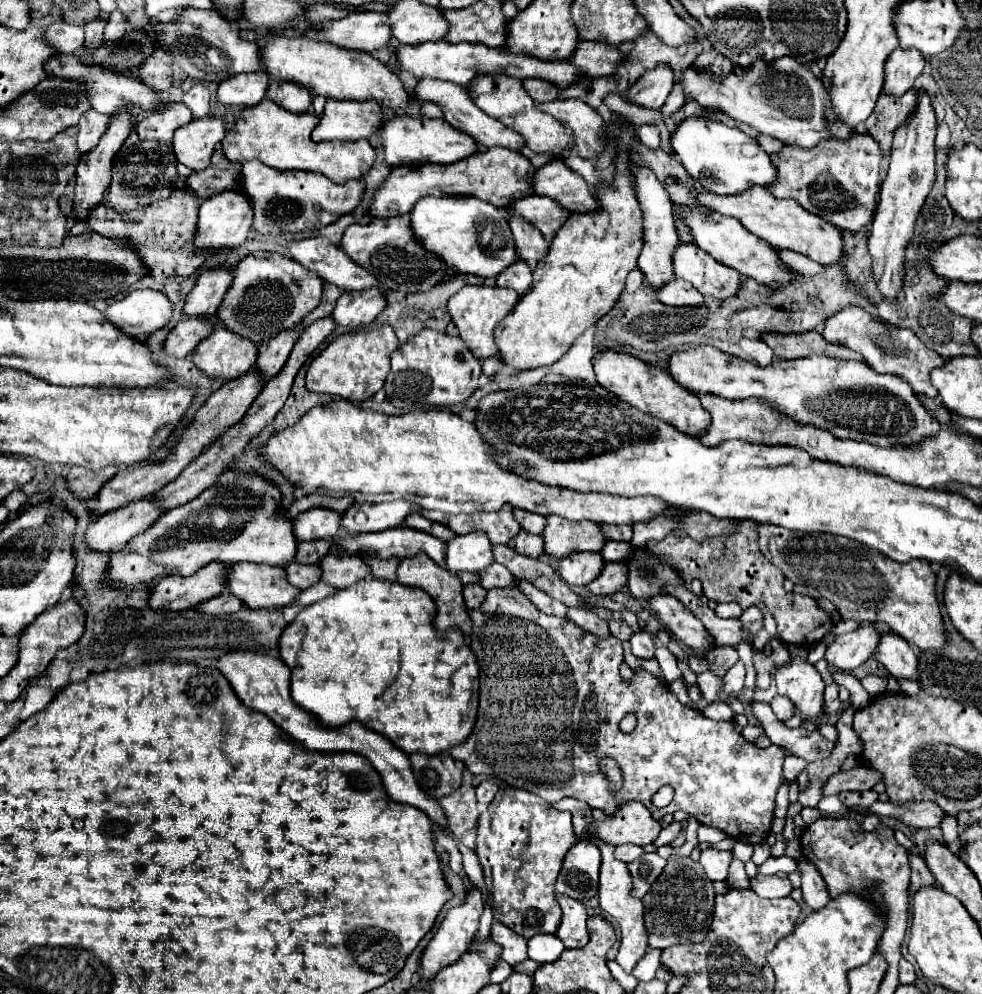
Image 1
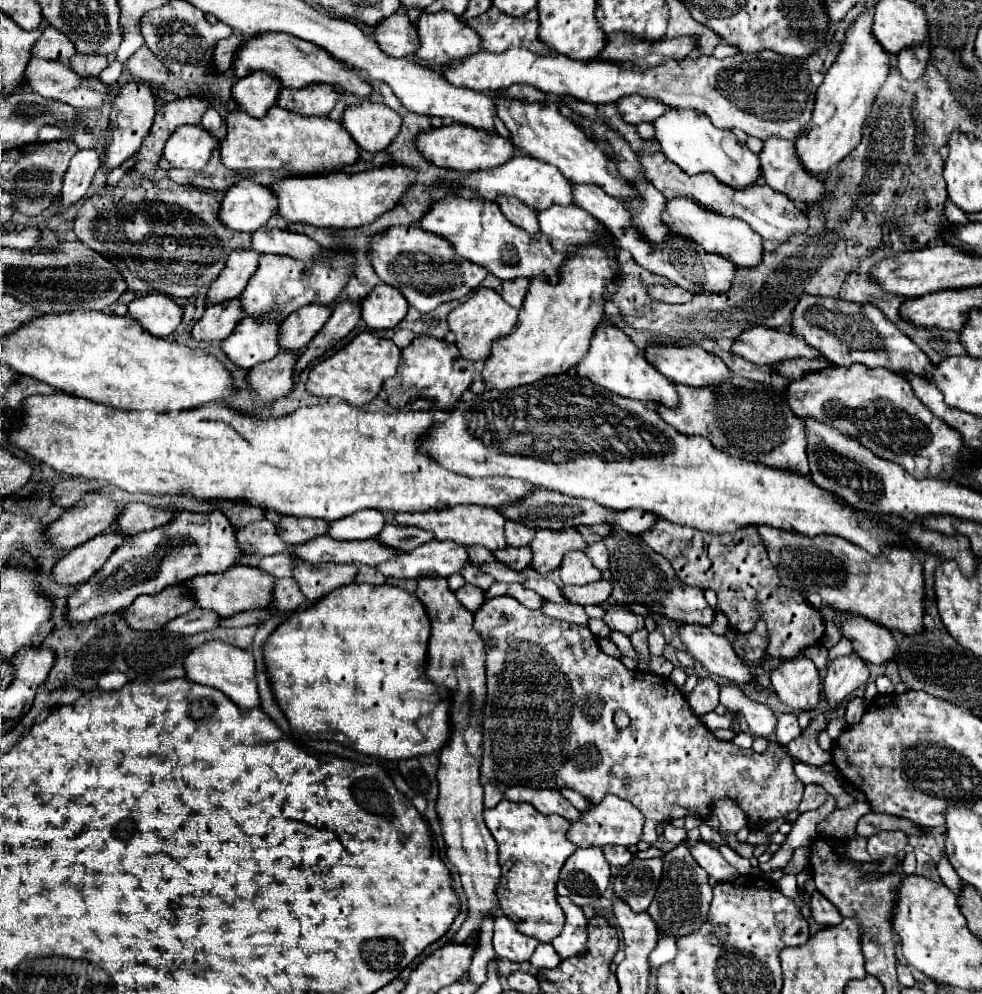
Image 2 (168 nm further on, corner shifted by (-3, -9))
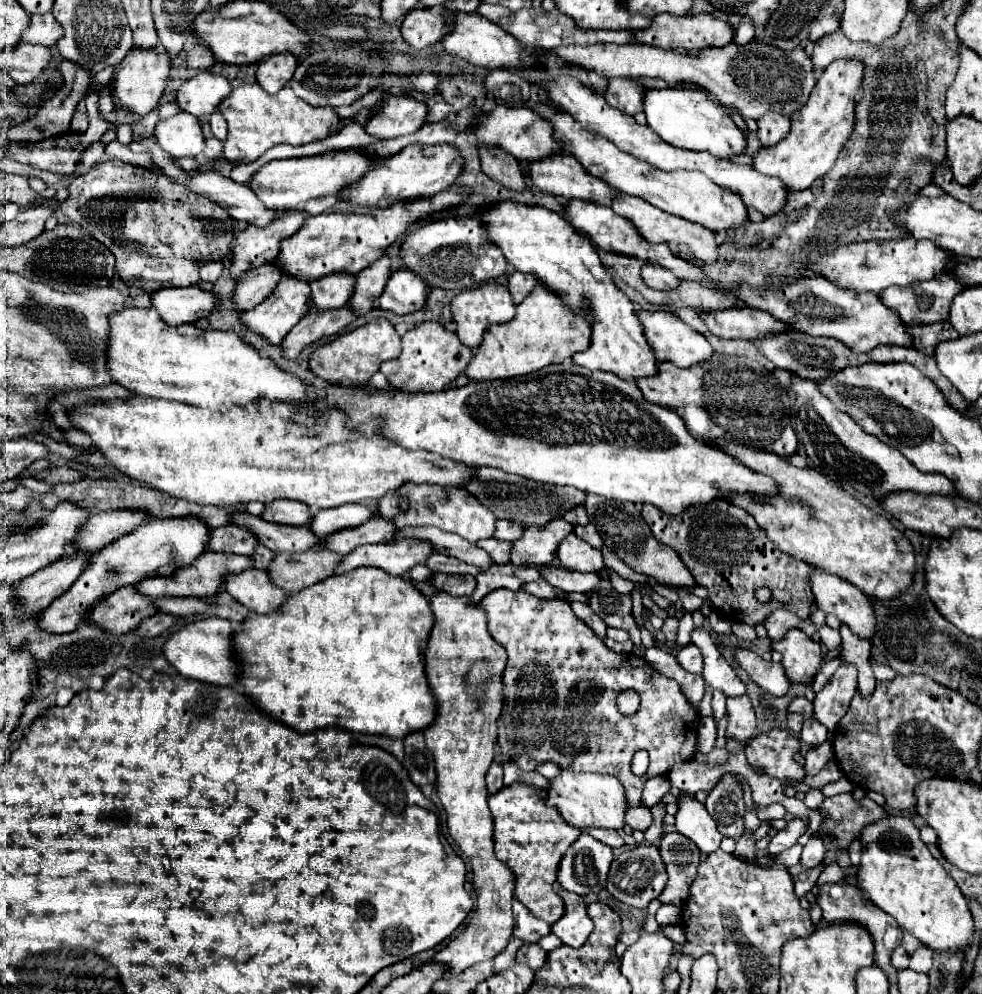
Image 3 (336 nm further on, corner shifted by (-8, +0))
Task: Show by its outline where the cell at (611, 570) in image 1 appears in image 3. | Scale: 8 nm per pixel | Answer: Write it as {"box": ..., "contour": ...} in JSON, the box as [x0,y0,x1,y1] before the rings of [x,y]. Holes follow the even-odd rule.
{"box":[541,566,601,592],"contour":[[[545,566],[541,568],[541,576],[543,580],[547,580],[551,586],[563,590],[563,592],[591,592],[601,576],[599,574],[581,574],[581,572],[571,572],[565,568],[555,568],[555,566]]]}

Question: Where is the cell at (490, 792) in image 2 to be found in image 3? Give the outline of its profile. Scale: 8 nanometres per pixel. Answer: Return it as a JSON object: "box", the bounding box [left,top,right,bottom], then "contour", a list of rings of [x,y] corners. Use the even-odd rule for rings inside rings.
{"box":[487,764,503,794],"contour":[[[491,764],[487,772],[487,790],[489,794],[495,794],[503,788],[503,768],[499,764]]]}

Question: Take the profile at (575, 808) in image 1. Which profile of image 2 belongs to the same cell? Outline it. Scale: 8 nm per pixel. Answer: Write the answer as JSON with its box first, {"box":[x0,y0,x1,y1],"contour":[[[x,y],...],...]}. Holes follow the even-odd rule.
{"box":[504,785,578,819],"contour":[[[514,785],[514,787],[508,787],[504,791],[504,799],[526,801],[526,803],[534,805],[544,815],[558,813],[564,819],[576,819],[578,817],[576,807],[570,801],[566,801],[556,789],[532,789],[532,787]]]}

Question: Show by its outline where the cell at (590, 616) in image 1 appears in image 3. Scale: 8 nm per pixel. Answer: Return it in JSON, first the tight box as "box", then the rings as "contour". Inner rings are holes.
{"box":[525,580,567,600],"contour":[[[539,580],[539,582],[529,582],[529,584],[525,586],[525,590],[527,590],[529,594],[535,594],[537,598],[563,598],[563,600],[567,600],[567,594],[565,594],[565,592],[555,590],[551,584],[547,584],[547,582],[543,582],[543,580]]]}

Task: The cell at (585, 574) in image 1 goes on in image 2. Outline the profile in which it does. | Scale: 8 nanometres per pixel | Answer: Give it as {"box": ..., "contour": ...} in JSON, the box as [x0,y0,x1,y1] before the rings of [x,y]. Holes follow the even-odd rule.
{"box":[560,551,600,585],"contour":[[[570,551],[562,559],[560,579],[564,585],[586,585],[600,579],[600,571],[582,551]]]}

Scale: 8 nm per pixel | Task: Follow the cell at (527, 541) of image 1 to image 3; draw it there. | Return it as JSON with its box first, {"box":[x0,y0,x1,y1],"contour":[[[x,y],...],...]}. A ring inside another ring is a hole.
{"box":[477,538,511,564],"contour":[[[487,538],[487,540],[477,542],[477,544],[491,554],[491,558],[495,560],[495,564],[509,564],[511,542],[503,542],[503,540],[497,540],[497,538]]]}

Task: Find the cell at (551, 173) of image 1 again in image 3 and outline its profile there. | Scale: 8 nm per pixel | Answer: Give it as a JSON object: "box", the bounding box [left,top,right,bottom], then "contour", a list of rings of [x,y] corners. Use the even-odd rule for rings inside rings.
{"box":[611,194,719,266],"contour":[[[619,194],[611,202],[611,210],[615,210],[619,216],[631,220],[633,226],[639,230],[639,234],[643,238],[647,238],[647,242],[653,242],[653,244],[663,244],[665,242],[665,244],[669,244],[671,252],[677,258],[683,258],[687,262],[695,262],[697,266],[715,264],[719,260],[719,240],[717,240],[715,232],[711,232],[703,226],[697,226],[693,222],[685,222],[679,216],[671,216],[667,212],[661,212],[659,208],[651,206],[649,202],[643,202],[643,198]]]}

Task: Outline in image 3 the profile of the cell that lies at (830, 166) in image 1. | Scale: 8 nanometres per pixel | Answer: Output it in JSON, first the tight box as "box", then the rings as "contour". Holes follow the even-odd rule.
{"box":[757,114,789,146],"contour":[[[765,114],[763,118],[757,120],[757,124],[759,124],[757,136],[761,146],[775,146],[775,142],[779,142],[783,134],[787,134],[789,130],[789,116]]]}

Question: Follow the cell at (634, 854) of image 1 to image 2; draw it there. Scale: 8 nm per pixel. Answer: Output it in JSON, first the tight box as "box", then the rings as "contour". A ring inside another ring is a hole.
{"box":[602,845,632,867],"contour":[[[606,845],[606,847],[602,847],[602,851],[604,851],[606,861],[614,867],[624,867],[626,863],[632,861],[632,853],[622,845]]]}

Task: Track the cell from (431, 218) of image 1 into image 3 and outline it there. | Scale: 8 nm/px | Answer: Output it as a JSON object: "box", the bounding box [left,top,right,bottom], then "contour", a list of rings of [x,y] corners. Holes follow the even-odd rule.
{"box":[479,200,659,380],"contour":[[[503,200],[485,204],[479,210],[479,220],[483,222],[483,228],[487,230],[491,242],[501,248],[503,256],[515,270],[523,270],[539,278],[575,312],[585,302],[589,304],[589,310],[593,314],[591,346],[585,352],[573,354],[573,362],[577,366],[613,372],[623,380],[639,380],[659,374],[659,364],[643,336],[643,326],[635,314],[635,306],[607,276],[589,238],[575,232],[561,214],[541,206]]]}

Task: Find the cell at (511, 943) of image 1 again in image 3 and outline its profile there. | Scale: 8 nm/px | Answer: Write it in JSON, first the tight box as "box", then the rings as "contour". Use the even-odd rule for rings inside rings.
{"box":[513,900,551,944],"contour":[[[513,900],[513,916],[515,916],[513,938],[519,938],[527,944],[535,944],[535,942],[539,942],[539,938],[543,938],[551,932],[551,926],[539,918],[535,918],[519,900]]]}

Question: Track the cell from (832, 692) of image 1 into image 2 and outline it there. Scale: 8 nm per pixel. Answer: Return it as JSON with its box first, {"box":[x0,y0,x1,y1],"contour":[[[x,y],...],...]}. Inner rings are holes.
{"box":[790,713,830,765],"contour":[[[824,713],[810,719],[808,727],[800,733],[798,739],[790,743],[790,755],[798,761],[810,763],[810,765],[824,765],[830,763],[830,751],[824,751],[818,747],[818,733],[824,731],[828,725],[828,717]]]}

